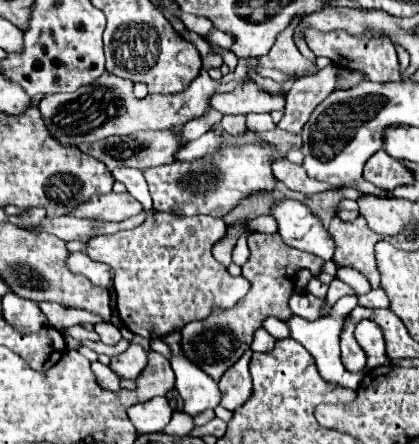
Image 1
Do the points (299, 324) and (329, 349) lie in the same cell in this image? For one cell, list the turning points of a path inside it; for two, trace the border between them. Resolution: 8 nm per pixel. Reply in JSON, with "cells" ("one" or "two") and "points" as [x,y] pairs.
{"cells":"one","points":[[329,344]]}

